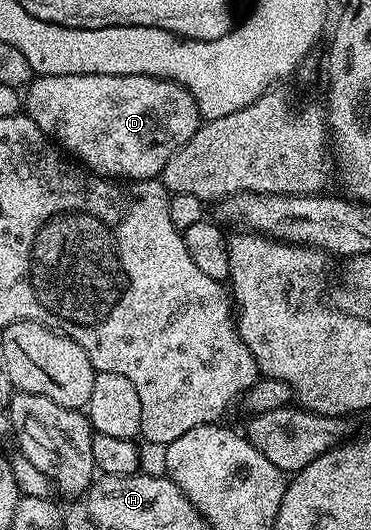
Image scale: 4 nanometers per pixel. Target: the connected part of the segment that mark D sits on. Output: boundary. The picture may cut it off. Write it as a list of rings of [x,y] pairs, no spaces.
[[[111,74],[37,76],[24,89],[23,112],[45,136],[80,161],[88,171],[118,182],[160,177],[167,162],[196,134],[203,120],[192,94],[181,84],[154,76]]]

